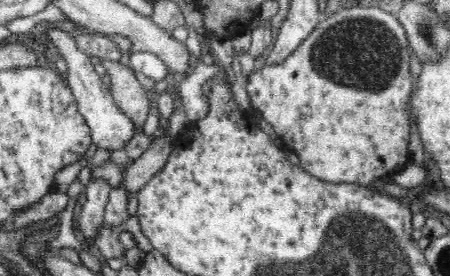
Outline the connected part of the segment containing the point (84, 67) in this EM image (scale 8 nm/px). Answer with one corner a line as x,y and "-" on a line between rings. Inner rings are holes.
49,27
47,34
67,63
67,83
70,83
69,86
72,88
78,109
86,119
86,125
91,131
91,143
94,143
98,149
107,149
110,152
114,149
123,149
124,145
132,139
135,127
134,124
129,123
130,118
119,110
111,94
111,88
102,82
102,78
96,73
89,56
78,49
75,38
68,31

